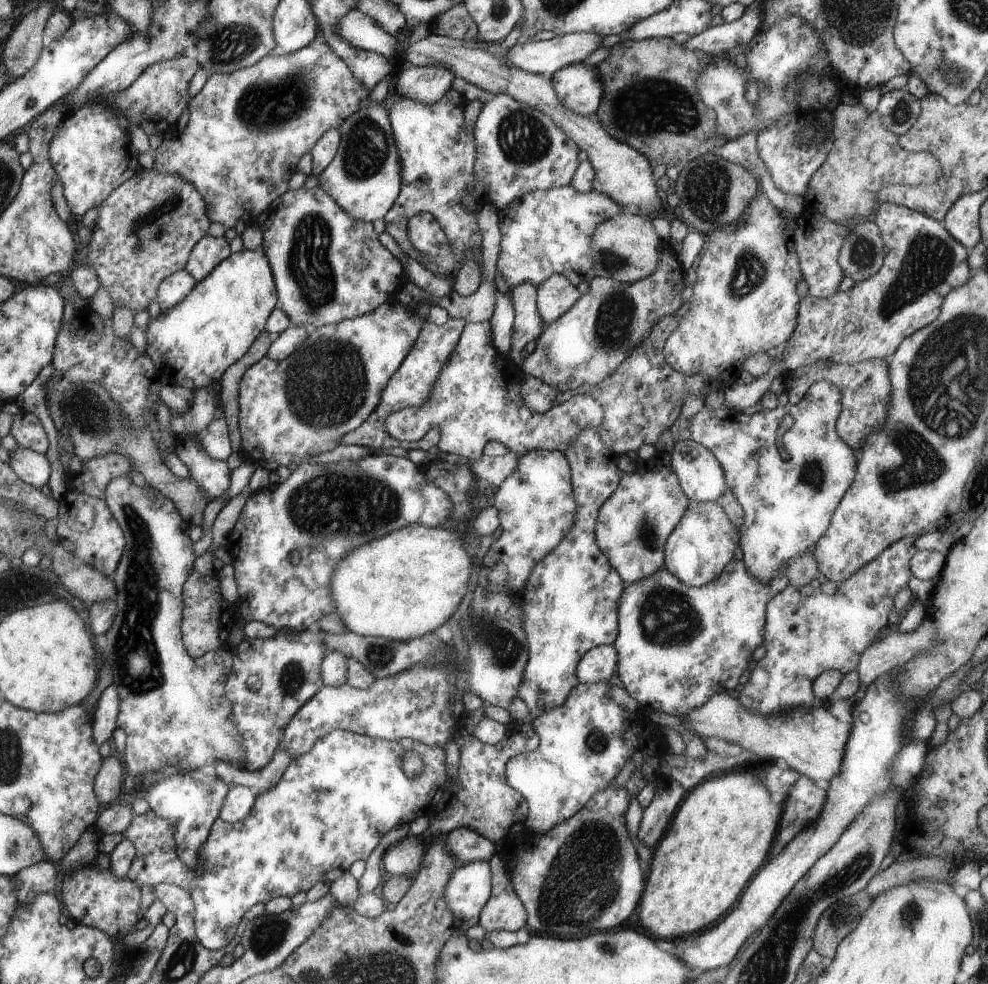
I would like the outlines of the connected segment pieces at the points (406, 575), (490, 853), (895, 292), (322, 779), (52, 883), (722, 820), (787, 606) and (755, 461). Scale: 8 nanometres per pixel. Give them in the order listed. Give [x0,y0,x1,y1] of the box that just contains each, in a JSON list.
[[315,523,474,641],[447,827,495,864],[779,203,970,376],[122,729,448,950],[11,861,58,905],[639,772,783,942],[738,535,919,715],[689,380,858,584]]

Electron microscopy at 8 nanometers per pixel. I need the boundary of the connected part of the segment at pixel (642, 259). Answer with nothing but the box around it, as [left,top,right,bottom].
[591,213,660,283]

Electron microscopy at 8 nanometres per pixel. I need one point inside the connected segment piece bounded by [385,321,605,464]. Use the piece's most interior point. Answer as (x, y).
(475, 401)

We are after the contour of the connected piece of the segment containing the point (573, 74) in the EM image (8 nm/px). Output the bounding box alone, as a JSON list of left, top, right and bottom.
[549,63,603,117]

